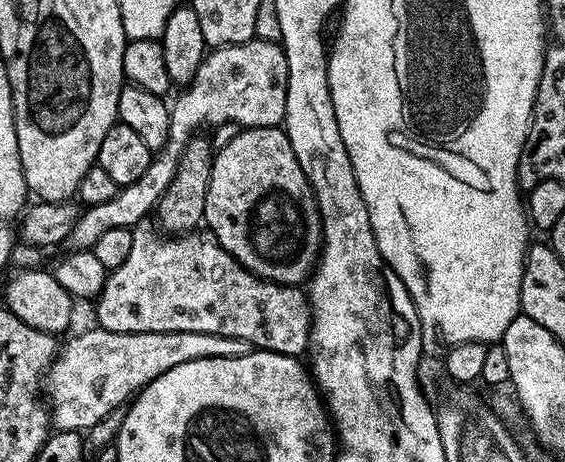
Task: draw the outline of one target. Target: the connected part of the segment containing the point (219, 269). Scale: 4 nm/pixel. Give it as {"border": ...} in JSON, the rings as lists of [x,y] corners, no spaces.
{"border":[[[150,218],[143,219],[136,227],[131,228],[133,246],[129,248],[129,258],[108,274],[99,298],[94,300],[95,315],[99,318],[98,326],[113,333],[213,333],[221,337],[241,337],[249,341],[252,348],[260,351],[272,351],[282,355],[302,356],[308,350],[311,341],[311,304],[304,292],[298,286],[286,287],[284,283],[270,283],[267,279],[258,279],[253,272],[245,269],[222,247],[215,236],[206,229],[188,231],[186,234],[176,234],[174,237],[159,239],[161,231]]]}

